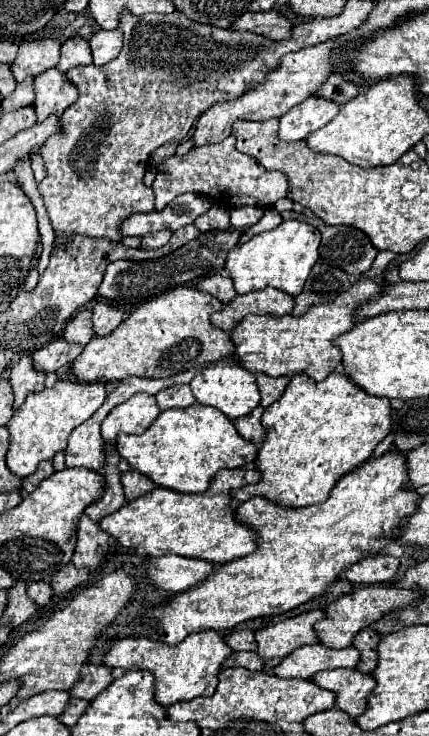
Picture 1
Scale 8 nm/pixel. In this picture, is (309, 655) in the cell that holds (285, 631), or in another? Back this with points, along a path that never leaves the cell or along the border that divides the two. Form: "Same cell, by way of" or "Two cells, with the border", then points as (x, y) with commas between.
Two cells, with the border (272, 673), (275, 666), (280, 664), (285, 659), (285, 656), (288, 656), (292, 651), (301, 648), (301, 646), (319, 643)

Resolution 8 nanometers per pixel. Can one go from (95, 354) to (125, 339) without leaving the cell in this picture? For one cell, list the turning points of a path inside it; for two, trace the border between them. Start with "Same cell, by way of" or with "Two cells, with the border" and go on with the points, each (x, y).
Same cell, by way of (95, 356)

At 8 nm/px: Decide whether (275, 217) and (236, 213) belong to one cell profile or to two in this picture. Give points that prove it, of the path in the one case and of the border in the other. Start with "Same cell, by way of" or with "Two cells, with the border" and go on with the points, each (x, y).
Two cells, with the border (246, 229), (251, 228), (261, 220), (265, 213), (265, 209)

